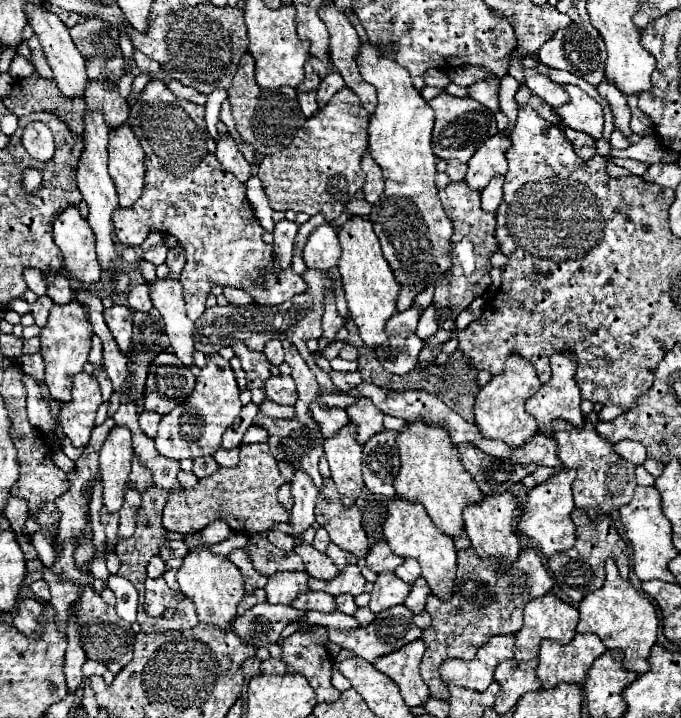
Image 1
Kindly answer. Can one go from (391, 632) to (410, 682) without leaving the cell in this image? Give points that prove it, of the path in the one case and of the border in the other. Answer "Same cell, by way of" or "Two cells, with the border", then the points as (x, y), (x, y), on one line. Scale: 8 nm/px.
Two cells, with the border (373, 663), (374, 660), (380, 659), (390, 652), (395, 652), (406, 644), (414, 643), (414, 640), (421, 639)

